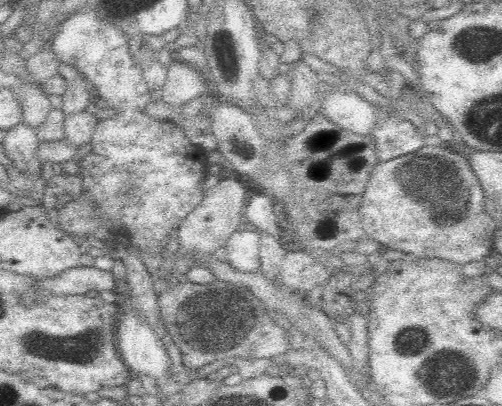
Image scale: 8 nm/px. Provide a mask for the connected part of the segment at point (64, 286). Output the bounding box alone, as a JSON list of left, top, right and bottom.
[39,266,115,294]

